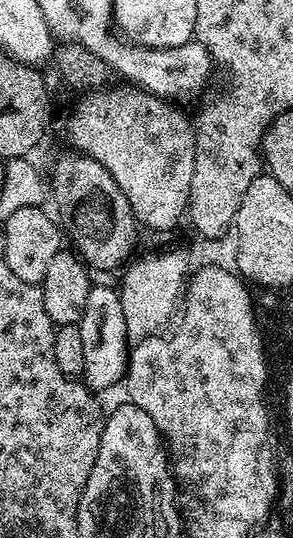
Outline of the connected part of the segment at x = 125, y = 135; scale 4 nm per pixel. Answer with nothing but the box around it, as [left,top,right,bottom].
[65,86,195,231]

